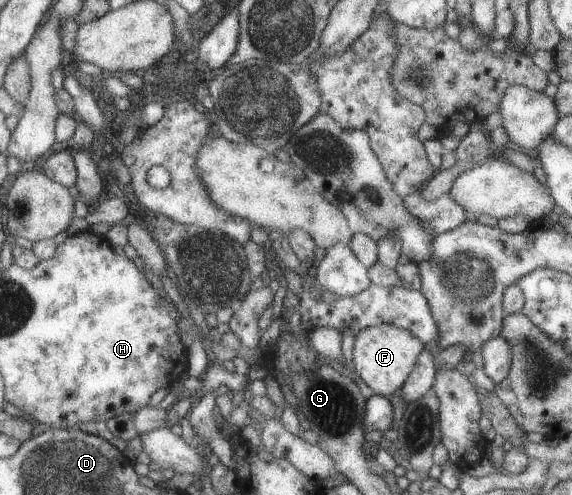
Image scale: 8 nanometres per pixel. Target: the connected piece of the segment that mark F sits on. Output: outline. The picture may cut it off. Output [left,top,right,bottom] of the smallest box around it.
[352,324,424,397]

